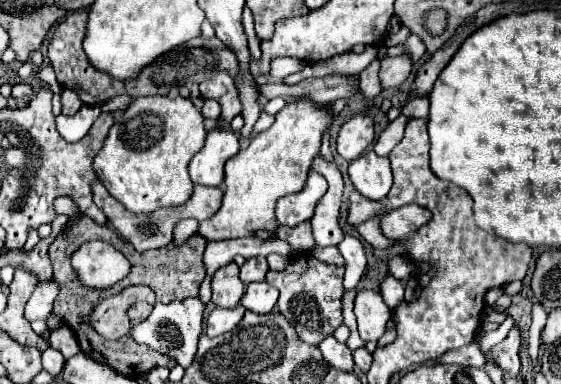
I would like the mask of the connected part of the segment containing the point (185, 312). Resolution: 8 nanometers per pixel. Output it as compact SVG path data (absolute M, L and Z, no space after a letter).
M188 298L184 302L170 302L170 304L156 302L152 314L140 324L134 324L130 328L130 336L138 344L146 344L150 348L156 348L158 352L168 352L178 360L182 368L188 368L196 356L196 344L202 334L202 314L204 304L200 302L200 298Z

